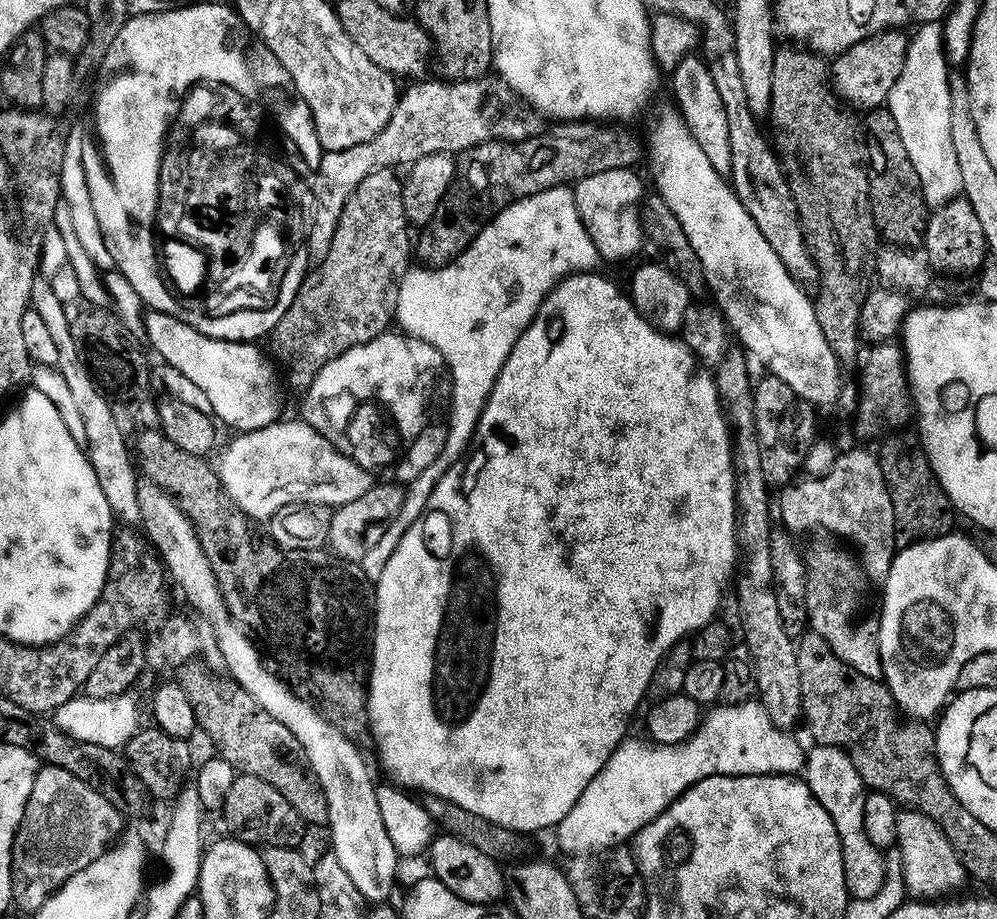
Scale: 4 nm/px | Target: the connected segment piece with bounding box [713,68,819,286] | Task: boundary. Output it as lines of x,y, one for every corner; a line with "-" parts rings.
724,68
715,69
713,76
718,92
722,95
723,104
727,108
730,122
732,152
730,180
735,192
793,279
801,286
815,285
819,279
819,272
808,250
804,225
800,222
800,211
792,193
792,185
789,177
787,175
784,177
784,168
780,165
779,158
771,152
761,132
758,131
759,121
749,107
744,82
737,70
727,72

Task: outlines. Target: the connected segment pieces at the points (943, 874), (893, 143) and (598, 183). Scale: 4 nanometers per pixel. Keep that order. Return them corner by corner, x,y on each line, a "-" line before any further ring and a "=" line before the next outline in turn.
902,810
896,818
896,848
901,852
905,884
911,895
924,900
938,900
963,888
968,873
942,827
920,810
=
888,107
877,108
867,120
868,133
864,136
862,148
870,165
870,216
874,228
876,224
889,245
919,245
930,220
930,205
924,199
924,187
918,178
918,170
914,170
914,162
910,162
910,154
906,154
906,146
892,123
892,111
=
616,169
590,174
575,183
576,208
605,263
626,262
644,247
645,229
639,206
644,198
644,184
636,173
633,169

